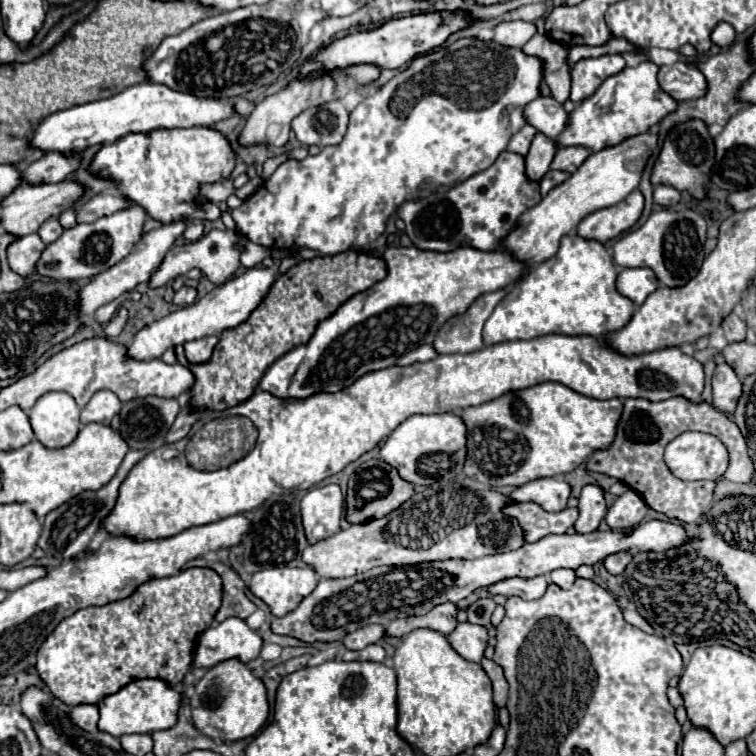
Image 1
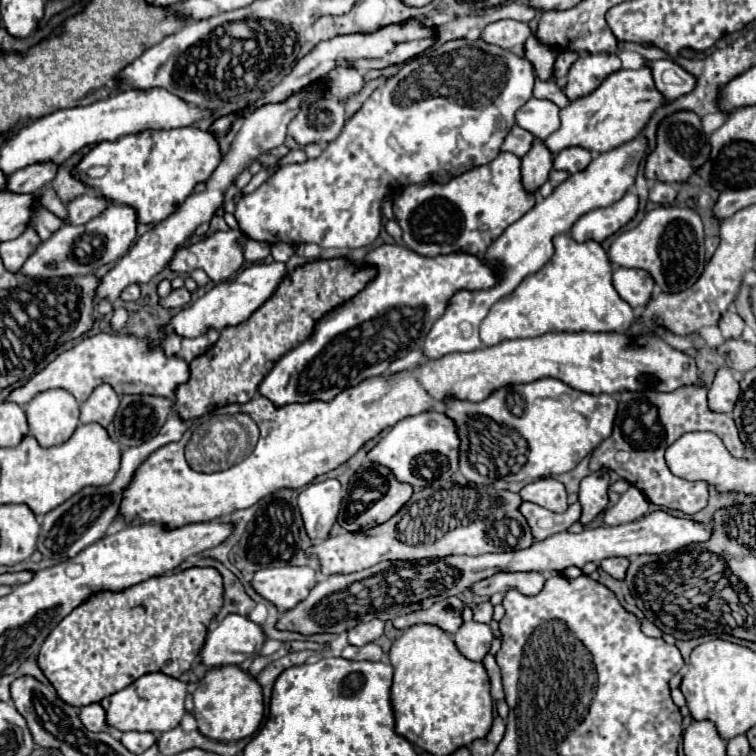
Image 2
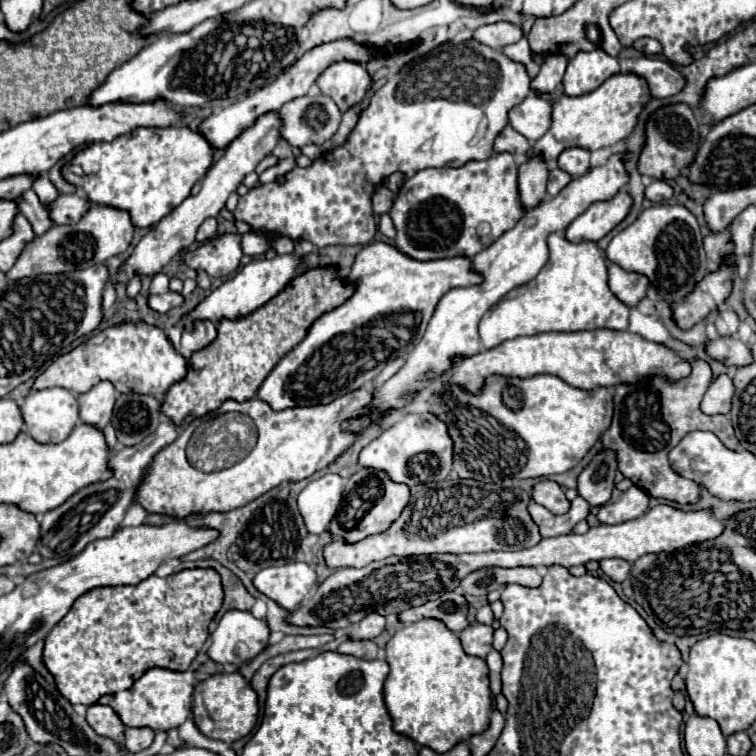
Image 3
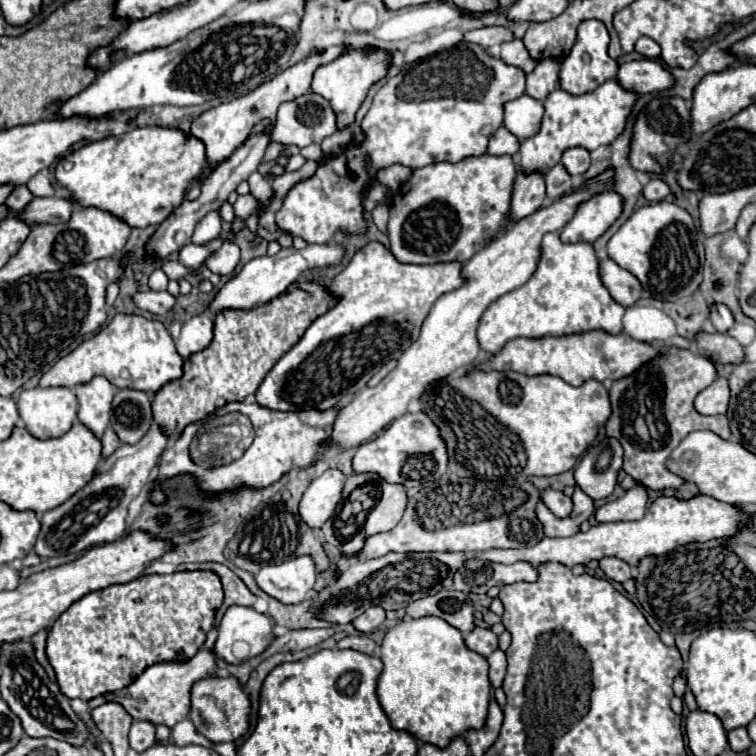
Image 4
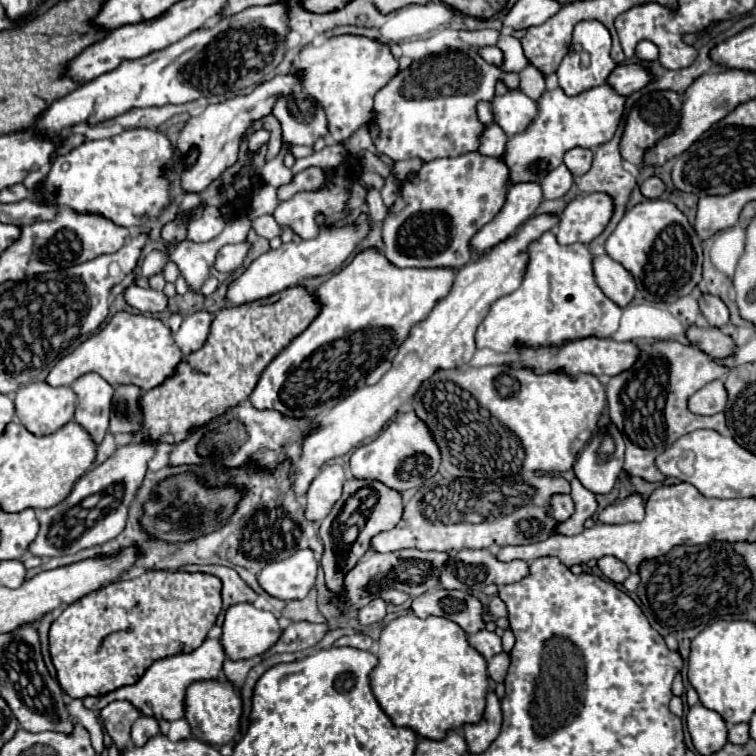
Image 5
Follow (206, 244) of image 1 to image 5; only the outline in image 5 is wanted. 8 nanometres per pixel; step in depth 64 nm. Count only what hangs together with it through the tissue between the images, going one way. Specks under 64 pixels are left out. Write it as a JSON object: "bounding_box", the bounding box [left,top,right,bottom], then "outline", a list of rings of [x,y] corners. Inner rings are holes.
{"bounding_box":[216,242,252,272],"outline":[[[240,242],[240,244],[226,244],[220,248],[218,258],[216,258],[216,268],[220,272],[234,272],[242,266],[244,258],[248,256],[252,244],[250,242]]]}

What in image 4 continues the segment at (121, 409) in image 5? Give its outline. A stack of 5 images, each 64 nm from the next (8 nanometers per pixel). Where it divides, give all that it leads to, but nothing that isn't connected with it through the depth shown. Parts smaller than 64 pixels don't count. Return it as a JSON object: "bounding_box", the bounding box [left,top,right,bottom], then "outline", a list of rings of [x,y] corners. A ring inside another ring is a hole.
{"bounding_box":[110,390,152,444],"outline":[[[118,390],[112,400],[110,426],[126,444],[136,444],[152,426],[150,396],[142,390]]]}

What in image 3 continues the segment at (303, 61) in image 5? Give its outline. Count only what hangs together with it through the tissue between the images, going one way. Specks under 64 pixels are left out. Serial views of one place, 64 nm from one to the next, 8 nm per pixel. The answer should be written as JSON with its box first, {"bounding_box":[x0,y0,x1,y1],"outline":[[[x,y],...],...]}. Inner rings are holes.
{"bounding_box":[316,60,372,112],"outline":[[[340,60],[330,64],[316,80],[316,86],[322,90],[322,94],[330,96],[338,104],[340,112],[360,104],[370,84],[372,78],[366,70],[366,64],[354,60]]]}

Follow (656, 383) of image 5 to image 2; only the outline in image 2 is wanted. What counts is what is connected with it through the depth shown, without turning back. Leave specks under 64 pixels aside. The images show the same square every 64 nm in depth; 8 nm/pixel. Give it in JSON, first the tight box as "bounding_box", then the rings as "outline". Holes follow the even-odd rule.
{"bounding_box":[590,382,746,516],"outline":[[[702,382],[688,384],[686,388],[678,388],[674,392],[620,392],[614,432],[594,450],[590,458],[590,470],[600,470],[602,466],[606,466],[638,490],[642,490],[650,502],[668,510],[682,510],[684,514],[694,516],[708,502],[708,484],[688,482],[674,476],[664,460],[664,450],[674,444],[682,434],[692,430],[714,432],[736,458],[742,458],[746,452],[732,414],[716,414],[708,410],[706,388]]]}

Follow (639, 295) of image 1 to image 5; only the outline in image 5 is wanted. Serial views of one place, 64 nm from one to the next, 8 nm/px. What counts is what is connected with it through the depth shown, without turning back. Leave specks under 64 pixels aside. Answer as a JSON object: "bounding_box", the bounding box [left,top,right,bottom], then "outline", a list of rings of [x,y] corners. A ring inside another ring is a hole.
{"bounding_box":[592,254,636,308],"outline":[[[602,254],[602,256],[592,258],[592,268],[594,268],[594,276],[596,276],[600,290],[614,304],[624,308],[632,302],[634,292],[636,292],[636,282],[630,276],[630,272],[622,268],[622,264],[612,260],[608,254]]]}

